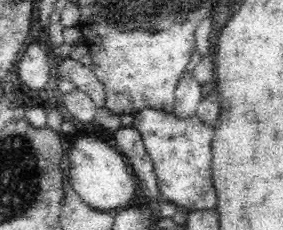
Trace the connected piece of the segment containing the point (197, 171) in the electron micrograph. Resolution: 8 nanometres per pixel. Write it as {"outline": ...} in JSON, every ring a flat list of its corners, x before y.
{"outline":[[143,109,133,117,133,127,141,133,145,149,153,161,161,197,191,213,217,209,219,199,213,183,213,125,203,121,197,113,191,117,177,117,175,113,159,109]]}

